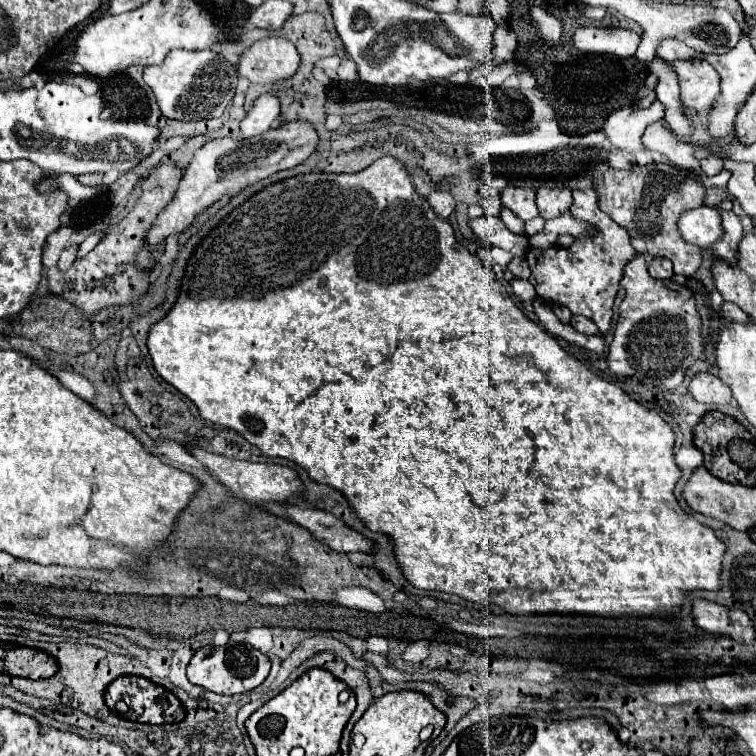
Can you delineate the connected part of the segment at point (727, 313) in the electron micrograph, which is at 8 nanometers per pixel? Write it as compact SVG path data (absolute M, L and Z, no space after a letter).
M724 301L724 303L722 303L722 307L720 307L720 315L722 315L722 319L726 319L726 321L750 323L750 317L748 317L748 315L738 307L738 305L728 303L728 301Z

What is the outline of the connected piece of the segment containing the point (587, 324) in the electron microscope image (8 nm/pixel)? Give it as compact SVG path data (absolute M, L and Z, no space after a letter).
M572 315L570 325L572 325L576 331L586 333L586 335L596 335L596 333L598 333L598 327L596 327L588 317L582 317L582 315Z

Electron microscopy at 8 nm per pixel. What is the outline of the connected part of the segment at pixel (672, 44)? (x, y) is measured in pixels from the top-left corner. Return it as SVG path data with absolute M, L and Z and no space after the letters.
M662 41L656 55L662 59L670 59L670 61L674 61L674 59L700 59L700 55L694 49L686 47L680 41Z

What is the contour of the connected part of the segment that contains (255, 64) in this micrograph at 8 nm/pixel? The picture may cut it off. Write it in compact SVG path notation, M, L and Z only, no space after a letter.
M266 37L244 51L238 63L238 73L252 83L272 83L292 77L298 65L300 55L292 41Z

